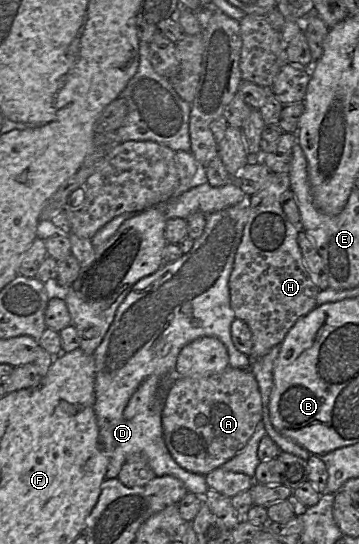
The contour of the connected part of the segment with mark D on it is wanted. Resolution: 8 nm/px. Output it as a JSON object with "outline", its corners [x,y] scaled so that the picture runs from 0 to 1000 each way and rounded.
{"outline":[[[694,362],[682,371],[577,395],[565,430],[540,441],[535,458],[504,474],[457,483],[435,500],[390,513],[331,561],[318,588],[284,629],[265,643],[262,757],[276,785],[276,816],[304,842],[295,881],[329,879],[354,840],[393,833],[435,877],[474,873],[510,886],[526,906],[568,914],[582,895],[571,875],[499,857],[474,835],[454,801],[454,730],[446,721],[462,704],[490,695],[487,676],[510,638],[560,619],[602,619],[632,640],[638,673],[696,678],[699,662],[663,645],[643,621],[643,596],[657,586],[641,563],[638,513],[657,461],[671,445],[696,388]]]}

